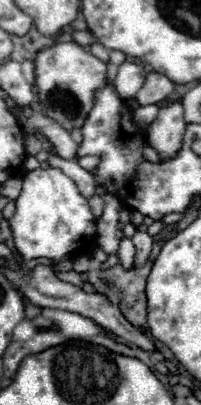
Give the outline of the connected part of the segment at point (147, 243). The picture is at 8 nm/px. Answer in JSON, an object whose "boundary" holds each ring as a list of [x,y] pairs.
{"boundary":[[[136,232],[134,236],[132,236],[132,242],[134,242],[134,246],[136,246],[136,266],[140,266],[140,264],[144,264],[146,260],[148,260],[148,254],[150,254],[150,250],[152,250],[152,238],[150,238],[150,234],[148,232]]]}

